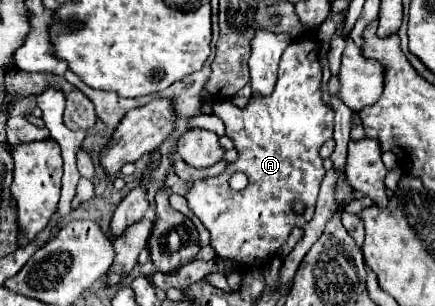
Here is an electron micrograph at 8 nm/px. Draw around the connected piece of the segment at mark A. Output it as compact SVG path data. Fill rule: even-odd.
M312 31L302 33L286 47L280 59L278 83L270 97L252 95L250 103L244 109L236 107L228 99L214 101L212 105L214 113L226 125L226 135L234 139L234 145L238 149L238 161L230 163L226 171L216 177L194 181L192 189L186 193L186 199L192 213L198 215L204 227L210 231L210 245L216 249L216 255L222 259L232 259L242 267L262 267L286 241L292 227L304 227L312 219L318 189L326 173L320 157L320 147L328 139L332 139L334 129L334 111L322 101L322 69L316 57L318 47L320 43ZM238 171L248 175L248 187L244 191L232 191L228 183L230 177ZM294 201L300 201L304 205L304 213L296 213L292 209Z

